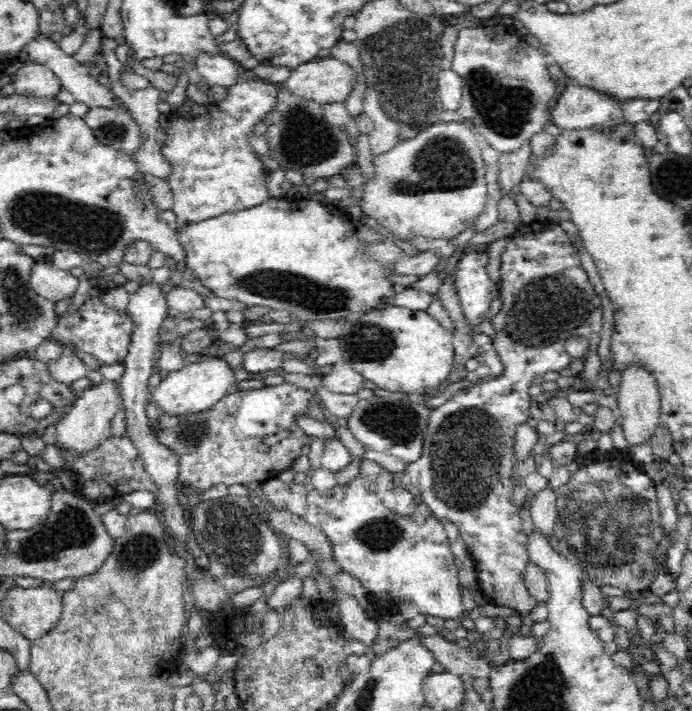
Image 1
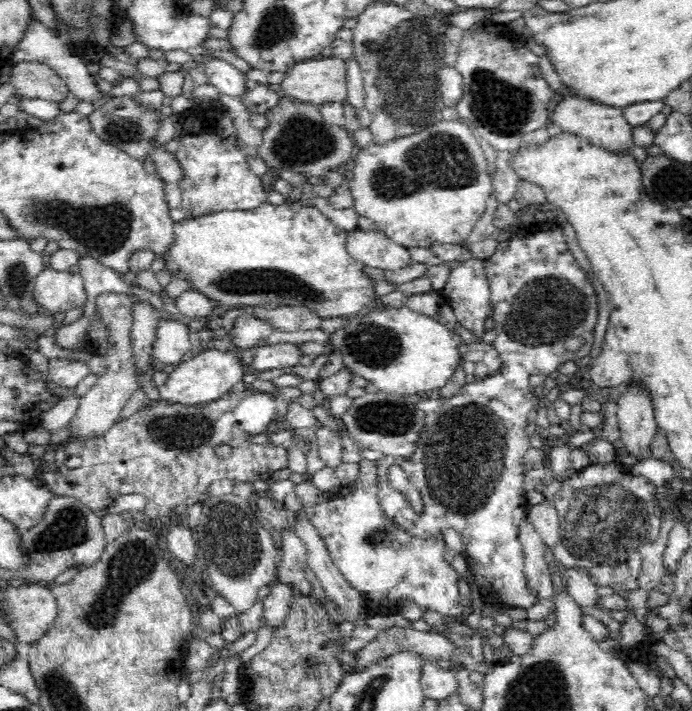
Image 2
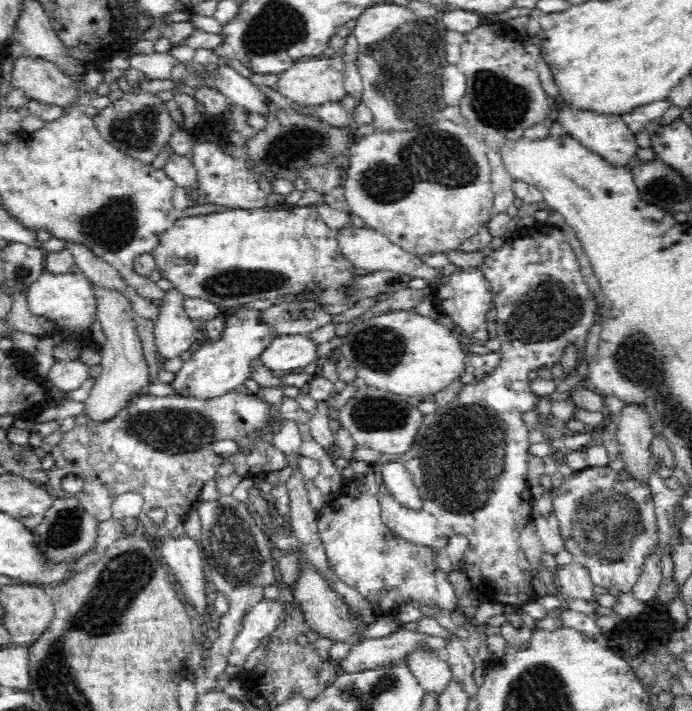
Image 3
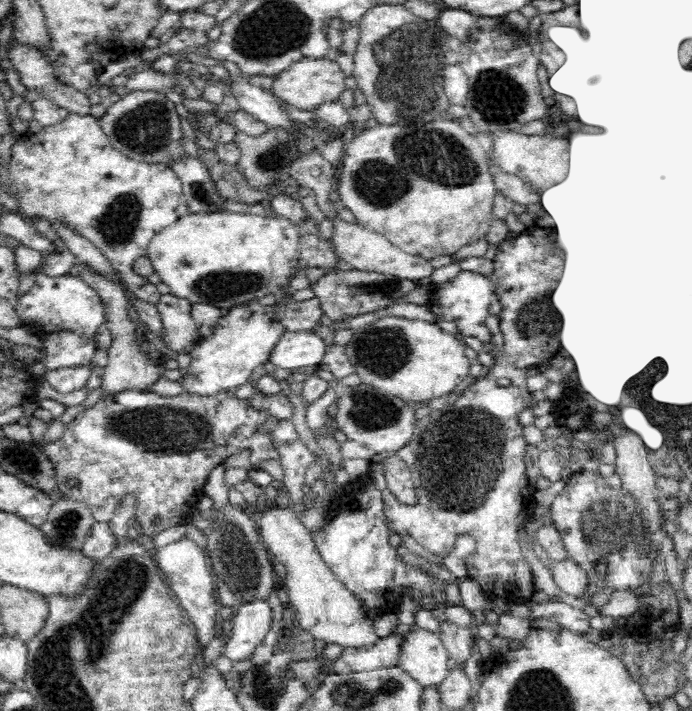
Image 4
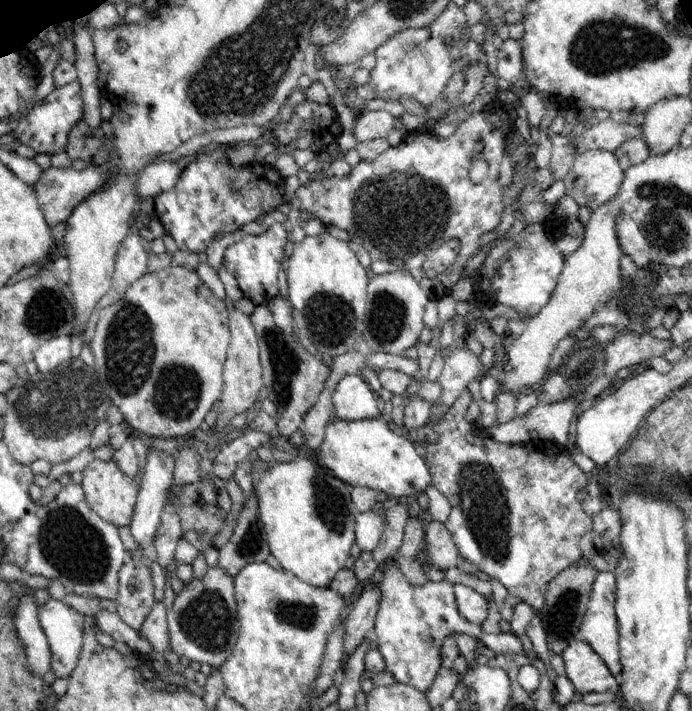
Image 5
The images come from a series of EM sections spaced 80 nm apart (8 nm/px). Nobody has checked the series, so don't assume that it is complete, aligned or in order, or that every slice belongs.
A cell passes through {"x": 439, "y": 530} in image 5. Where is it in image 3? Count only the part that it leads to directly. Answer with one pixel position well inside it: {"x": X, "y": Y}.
{"x": 125, "y": 372}

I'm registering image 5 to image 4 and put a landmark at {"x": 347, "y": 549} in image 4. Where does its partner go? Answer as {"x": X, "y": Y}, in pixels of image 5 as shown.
{"x": 526, "y": 283}

